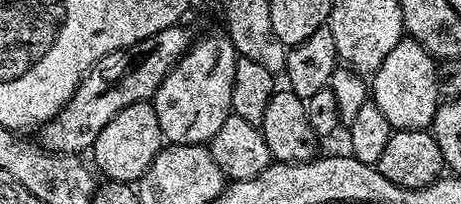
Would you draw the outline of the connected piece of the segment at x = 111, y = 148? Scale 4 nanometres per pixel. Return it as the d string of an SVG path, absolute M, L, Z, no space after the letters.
M142 100L133 106L125 106L113 118L109 118L109 126L97 134L97 142L93 149L95 155L94 167L104 173L108 180L130 184L139 181L149 170L153 158L157 158L159 149L164 147L165 141L161 134L161 126L157 122L154 103Z

